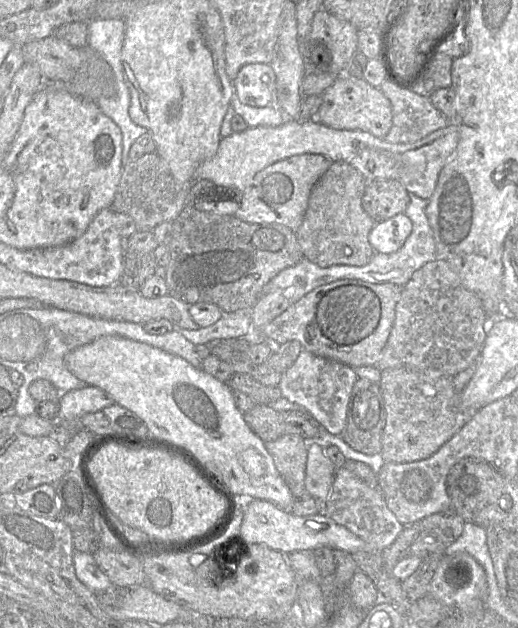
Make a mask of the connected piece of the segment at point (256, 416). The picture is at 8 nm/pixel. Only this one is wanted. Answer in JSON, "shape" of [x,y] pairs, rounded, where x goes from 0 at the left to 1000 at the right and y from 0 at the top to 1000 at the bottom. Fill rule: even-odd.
{"shape":[[[492,643],[471,658],[471,669],[483,683],[510,704],[529,702],[548,689],[541,656],[514,643]]]}

